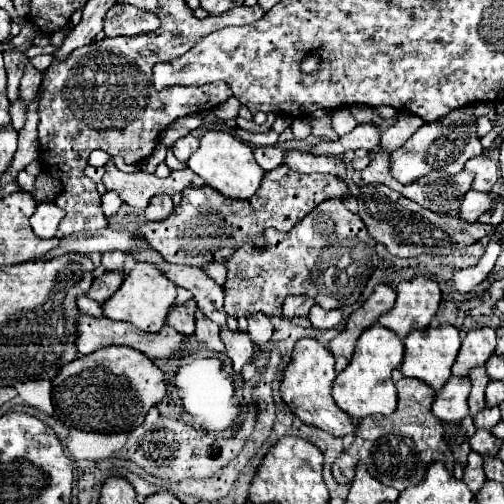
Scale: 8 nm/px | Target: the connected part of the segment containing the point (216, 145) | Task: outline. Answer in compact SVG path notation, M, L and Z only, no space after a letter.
M207 130L201 138L201 144L195 154L191 154L187 166L205 180L211 188L219 190L229 198L251 198L265 174L265 170L255 162L253 148L237 138L233 138L227 130Z

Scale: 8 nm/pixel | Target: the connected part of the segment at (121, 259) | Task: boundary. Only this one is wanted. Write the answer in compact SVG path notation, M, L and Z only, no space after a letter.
M105 252L103 254L105 270L123 270L125 268L125 254L119 252Z

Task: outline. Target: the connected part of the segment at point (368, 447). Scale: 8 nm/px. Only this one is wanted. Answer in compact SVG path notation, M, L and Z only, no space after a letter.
M399 370L393 372L393 382L399 392L399 406L391 416L363 418L355 432L355 442L333 464L333 476L337 484L351 484L355 464L363 462L367 472L381 484L403 492L409 486L417 486L425 480L425 472L433 462L443 462L449 470L453 466L451 450L443 438L441 422L431 414L435 390L421 380L405 378Z

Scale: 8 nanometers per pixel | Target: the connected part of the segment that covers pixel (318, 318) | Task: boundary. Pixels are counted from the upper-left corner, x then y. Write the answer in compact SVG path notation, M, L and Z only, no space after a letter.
M313 306L307 318L311 320L313 328L319 328L319 330L337 328L337 326L343 322L341 310L323 310L323 308L319 308L319 306Z

